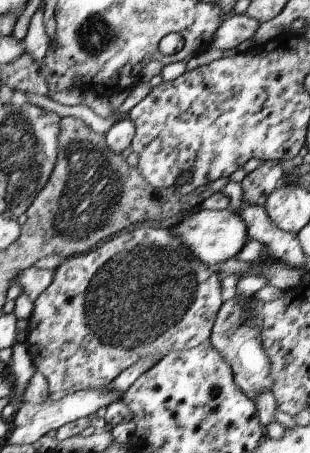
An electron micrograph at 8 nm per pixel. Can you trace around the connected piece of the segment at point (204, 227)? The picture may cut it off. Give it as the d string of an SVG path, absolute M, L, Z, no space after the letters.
M230 208L226 210L194 210L188 216L184 216L174 228L168 228L174 236L180 238L180 242L206 266L216 266L222 264L230 258L236 258L236 252L240 252L240 248L244 248L246 244L246 222L236 216L234 212L230 212Z

